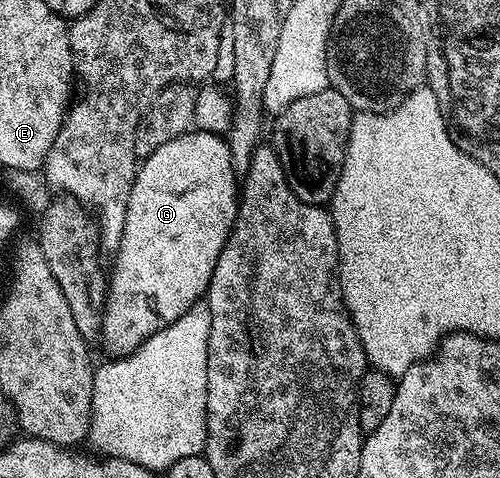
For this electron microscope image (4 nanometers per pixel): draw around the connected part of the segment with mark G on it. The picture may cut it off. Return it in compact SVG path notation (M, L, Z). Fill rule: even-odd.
M187 131L176 139L164 143L157 151L152 151L137 166L132 183L132 195L128 195L128 215L124 215L124 231L120 235L117 253L113 254L114 271L108 275L108 288L106 291L106 307L102 311L102 339L101 344L115 358L125 357L139 349L148 338L156 335L164 327L174 325L180 315L184 315L193 305L199 304L205 298L206 288L210 286L212 271L216 267L216 259L220 259L220 251L226 246L230 237L230 229L238 217L238 202L240 200L240 181L232 167L230 146L225 136L216 133L203 133L201 131Z

